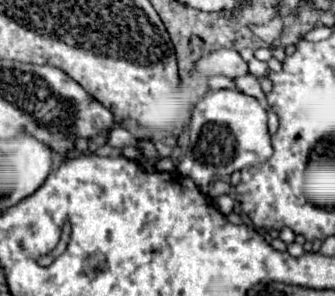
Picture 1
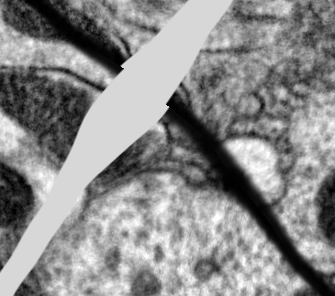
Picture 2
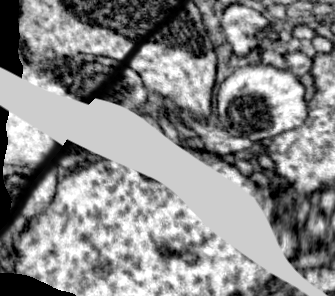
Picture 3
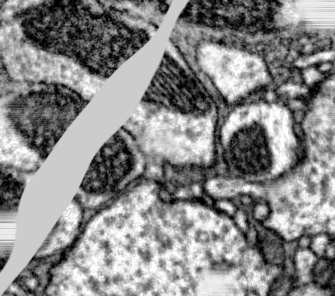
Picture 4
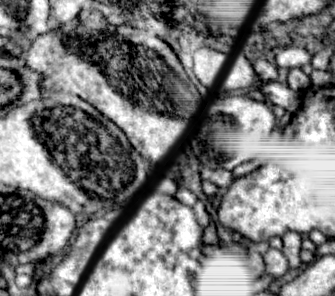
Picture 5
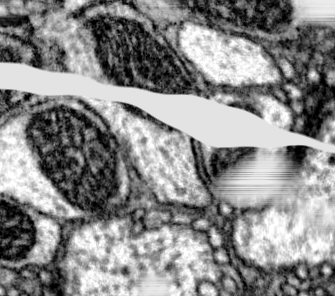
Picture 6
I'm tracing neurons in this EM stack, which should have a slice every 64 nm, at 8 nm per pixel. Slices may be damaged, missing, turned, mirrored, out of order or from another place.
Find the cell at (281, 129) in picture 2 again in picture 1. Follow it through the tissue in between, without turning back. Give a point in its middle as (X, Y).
(248, 85)

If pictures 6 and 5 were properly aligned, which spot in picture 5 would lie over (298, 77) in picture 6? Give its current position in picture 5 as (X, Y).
(284, 79)

